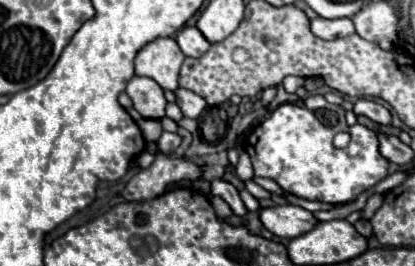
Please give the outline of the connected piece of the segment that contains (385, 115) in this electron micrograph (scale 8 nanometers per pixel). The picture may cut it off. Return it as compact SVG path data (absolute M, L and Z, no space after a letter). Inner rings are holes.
M365 98L357 100L353 104L353 112L355 112L355 116L367 116L369 120L373 120L377 124L391 124L389 110L383 108L381 104L373 102L373 100L365 100Z

